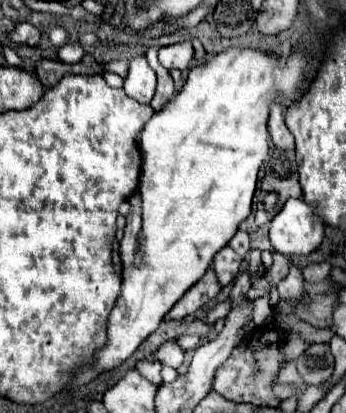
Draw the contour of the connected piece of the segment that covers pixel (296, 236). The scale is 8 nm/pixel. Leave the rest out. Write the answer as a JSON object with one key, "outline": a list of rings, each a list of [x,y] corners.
{"outline":[[[302,198],[288,200],[284,208],[270,222],[270,244],[284,256],[308,256],[312,254],[322,238],[324,224],[314,218],[312,206]]]}

